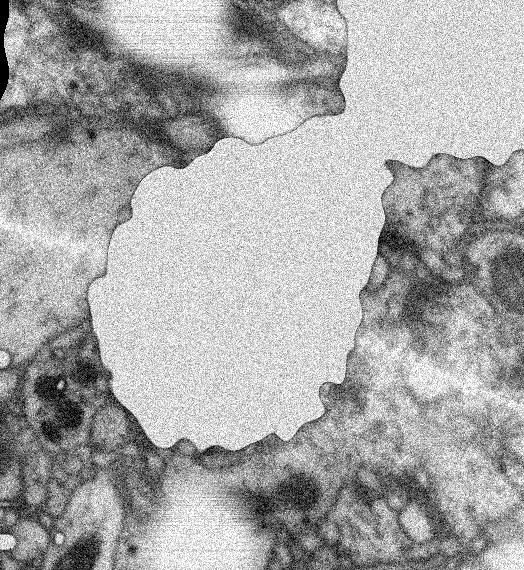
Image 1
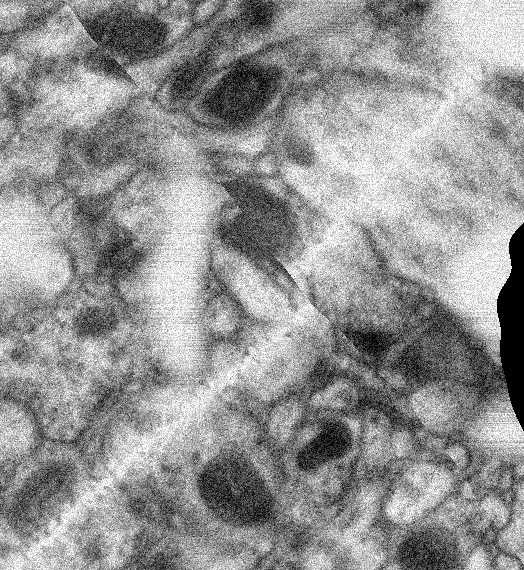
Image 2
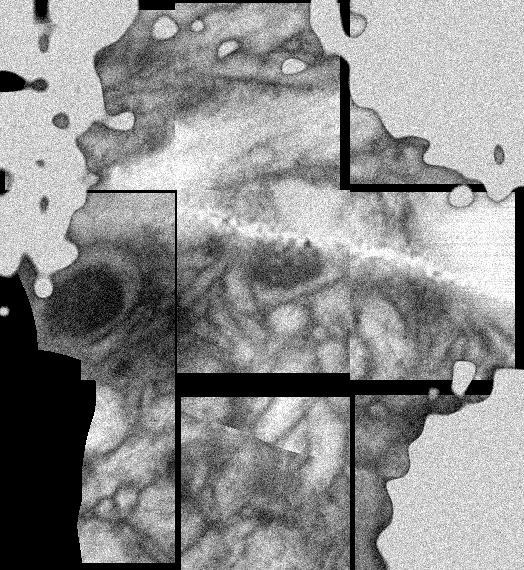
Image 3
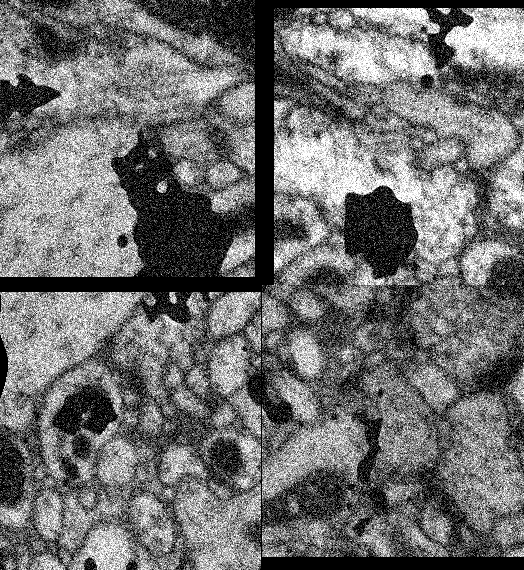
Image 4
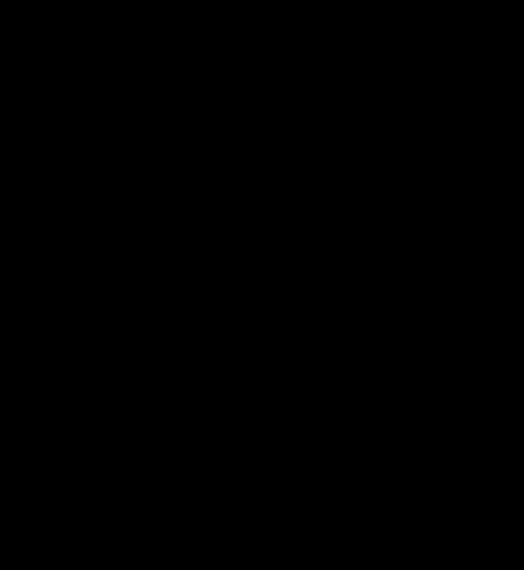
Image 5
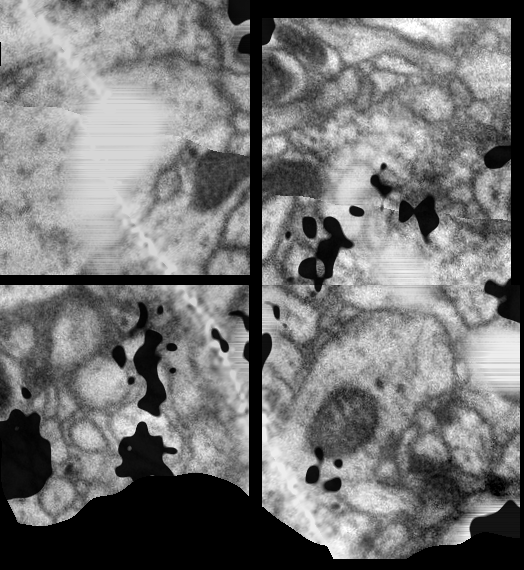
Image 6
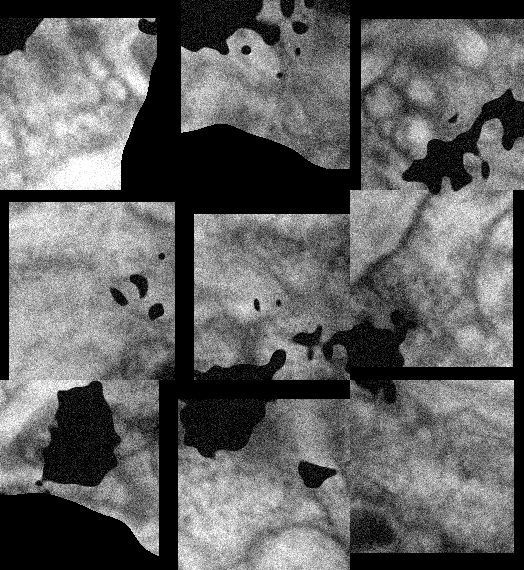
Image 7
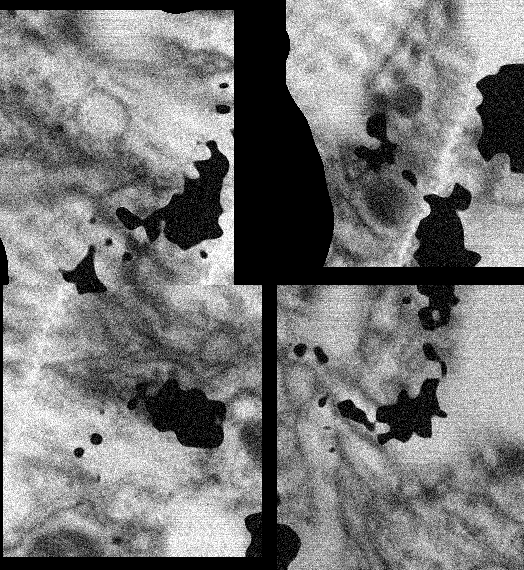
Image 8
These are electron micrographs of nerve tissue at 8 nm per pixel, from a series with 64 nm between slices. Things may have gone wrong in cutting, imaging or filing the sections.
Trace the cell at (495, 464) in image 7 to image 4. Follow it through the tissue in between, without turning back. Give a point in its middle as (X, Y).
(446, 152)

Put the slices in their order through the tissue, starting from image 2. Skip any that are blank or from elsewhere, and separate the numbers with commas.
2, 6, 7, 4, 1, 3, 8

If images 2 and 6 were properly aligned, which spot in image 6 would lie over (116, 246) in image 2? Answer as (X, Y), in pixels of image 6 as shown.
(425, 174)

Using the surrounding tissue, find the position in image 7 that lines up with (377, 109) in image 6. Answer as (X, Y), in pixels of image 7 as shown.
(449, 466)

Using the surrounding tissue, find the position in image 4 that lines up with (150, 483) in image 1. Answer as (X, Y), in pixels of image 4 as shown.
(168, 512)

